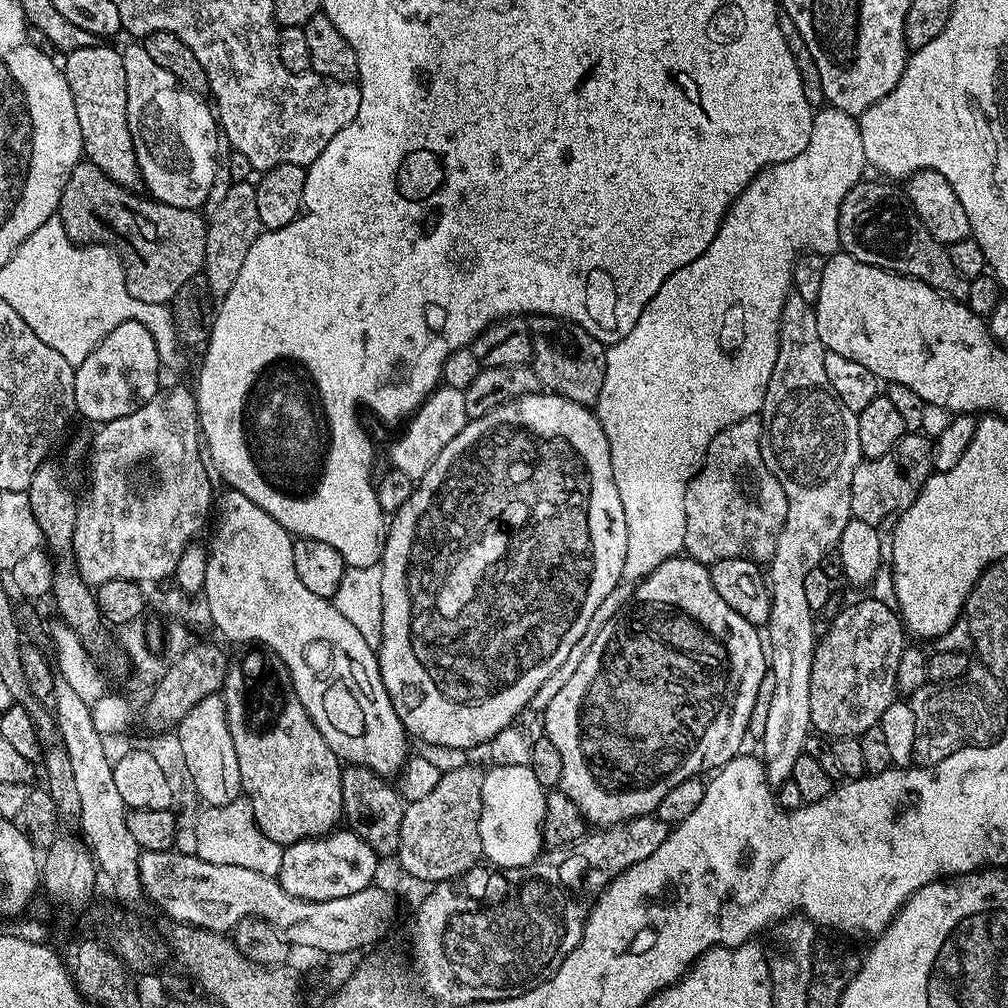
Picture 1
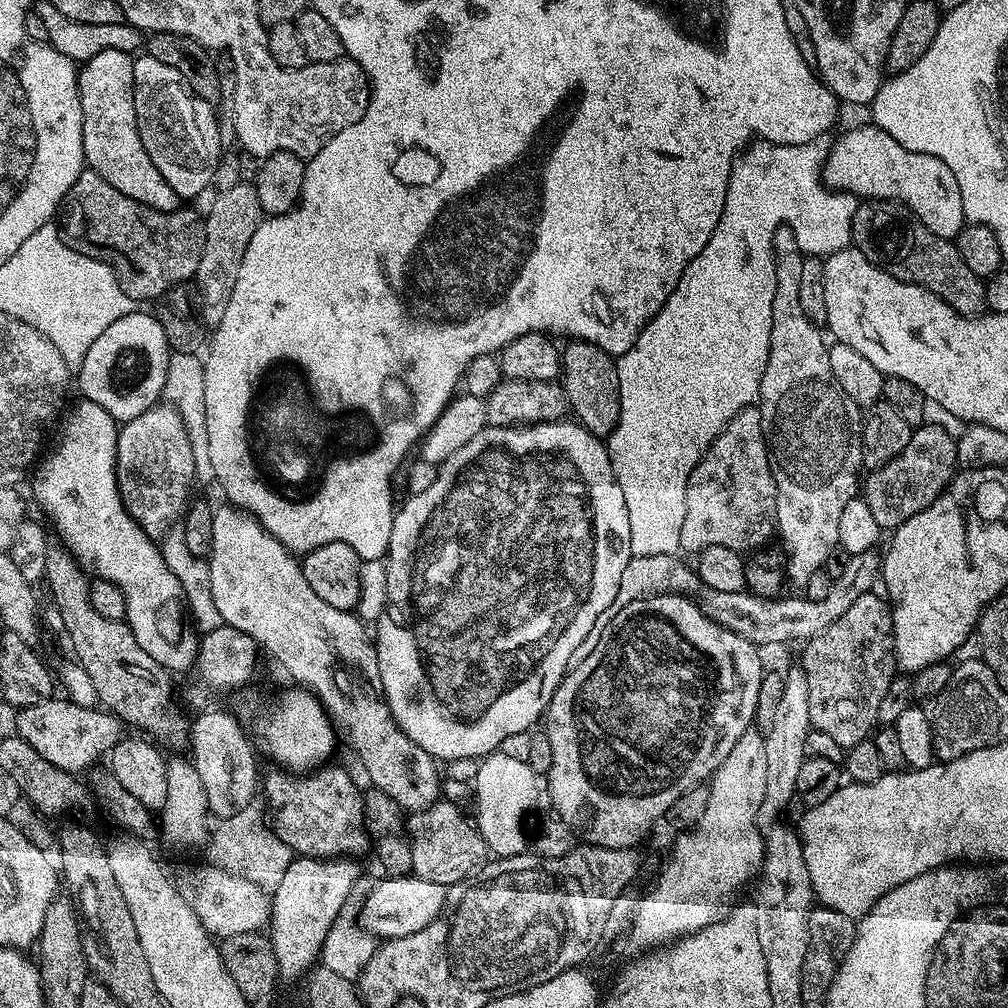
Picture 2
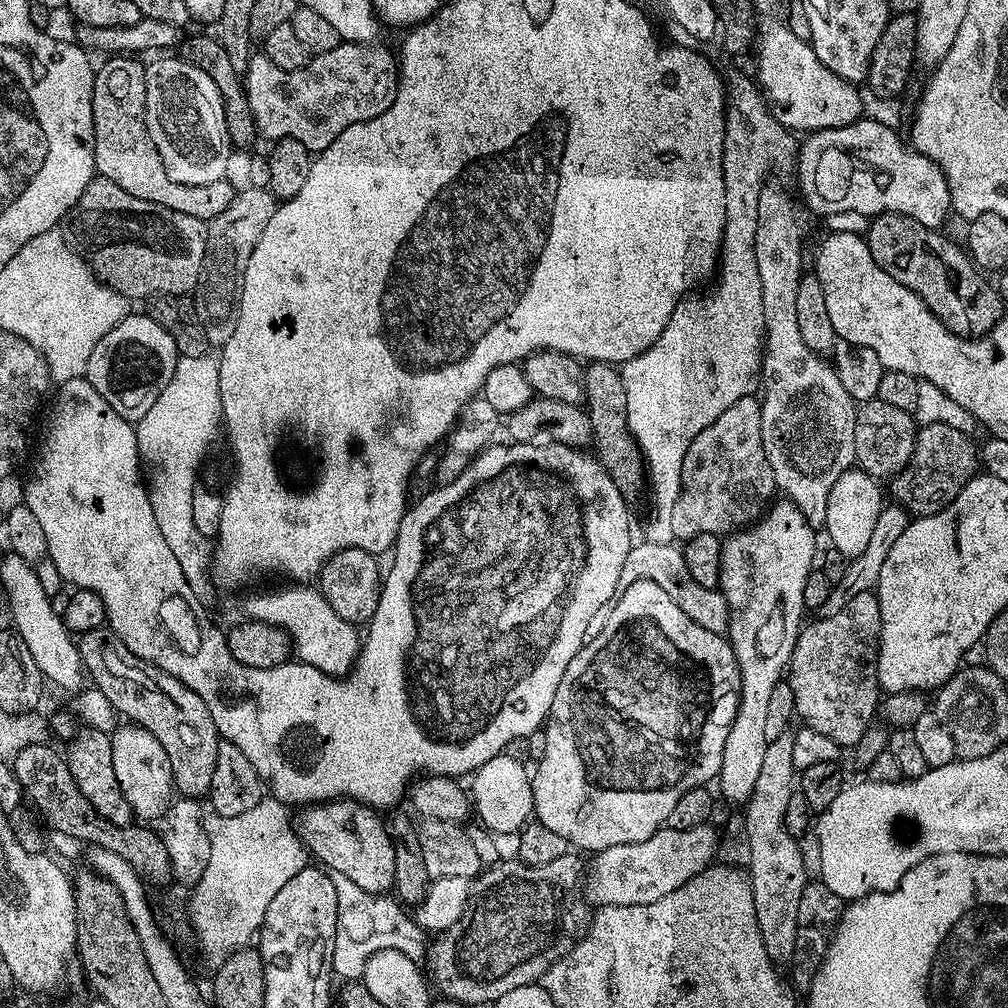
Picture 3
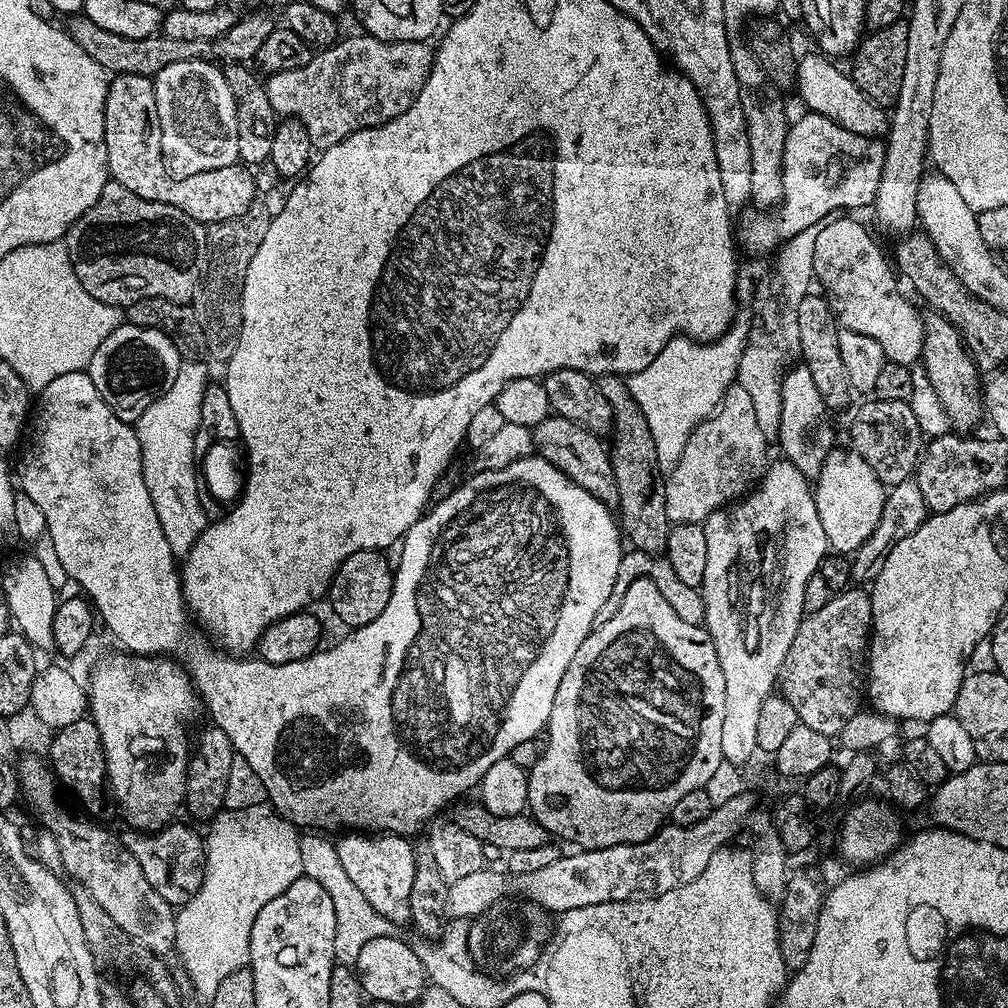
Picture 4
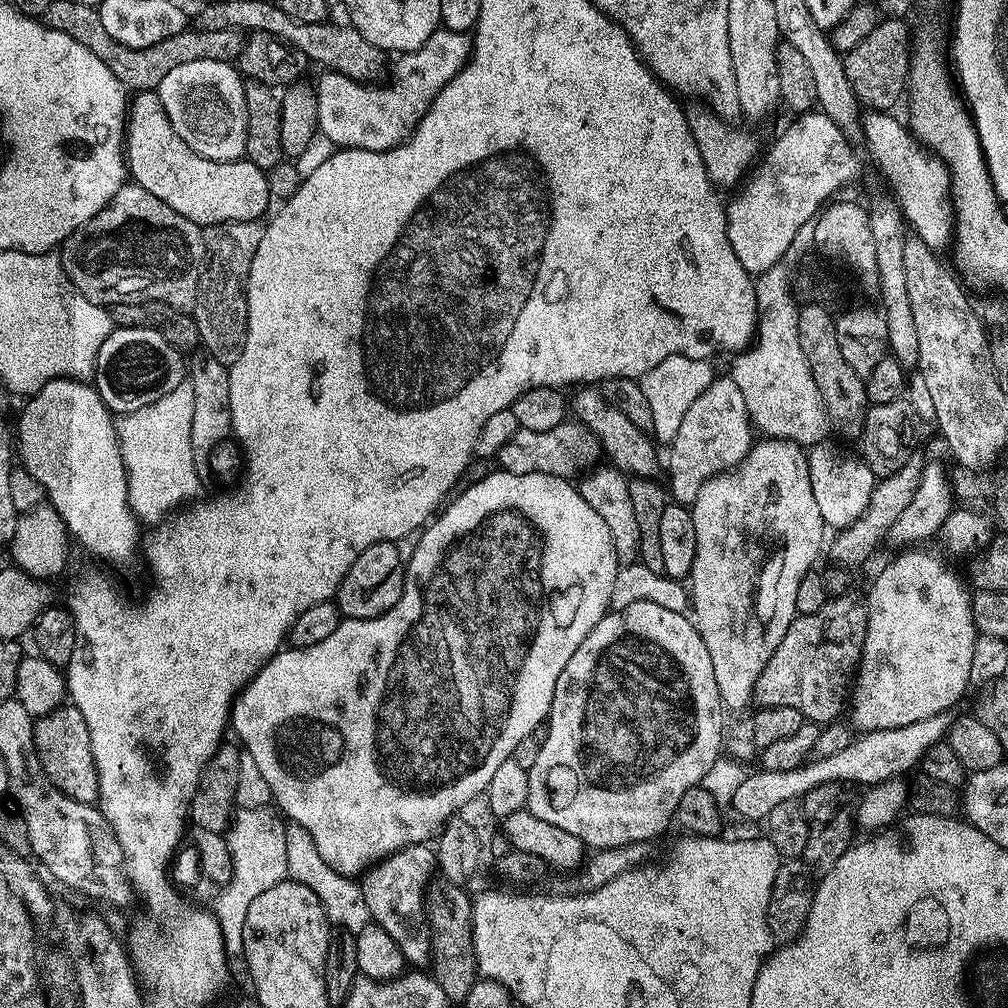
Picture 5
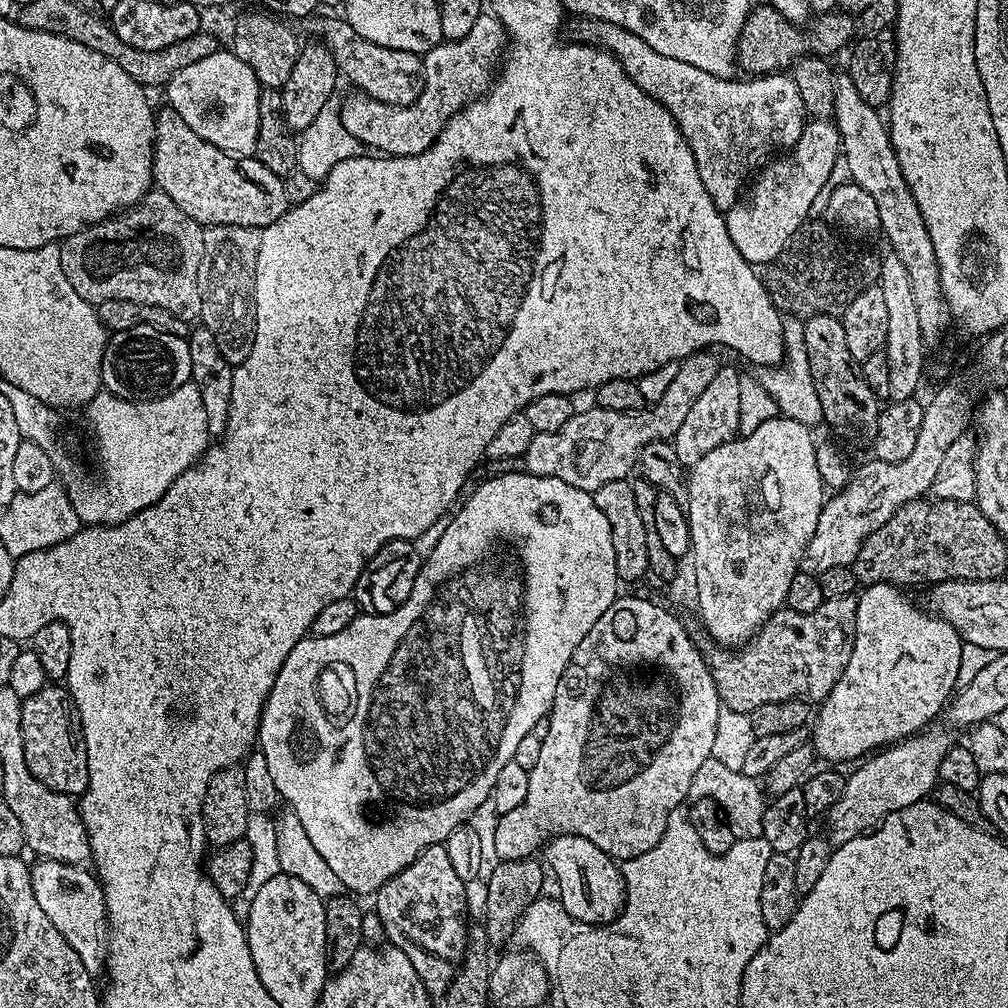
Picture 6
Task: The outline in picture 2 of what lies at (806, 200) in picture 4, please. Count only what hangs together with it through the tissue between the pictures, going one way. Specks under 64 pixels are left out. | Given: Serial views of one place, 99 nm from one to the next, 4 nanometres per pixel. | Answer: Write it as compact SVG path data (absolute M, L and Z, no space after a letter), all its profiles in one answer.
M867 127L852 128L836 141L831 141L822 173L824 187L850 192L857 198L895 202L915 219L921 220L931 232L938 234L938 238L955 241L966 221L962 210L962 190L958 190L958 178L954 178L950 166L925 152L906 150L878 127Z

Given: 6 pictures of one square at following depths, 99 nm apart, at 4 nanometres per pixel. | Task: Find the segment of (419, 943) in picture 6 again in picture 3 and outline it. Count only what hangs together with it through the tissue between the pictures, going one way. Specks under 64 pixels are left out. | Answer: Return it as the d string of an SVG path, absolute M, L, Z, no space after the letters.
M341 798L322 804L314 804L303 809L304 812L295 821L295 832L301 843L313 857L316 856L325 869L340 872L354 886L377 894L388 894L393 891L394 846L388 834L385 821L379 820L377 809L360 804L357 800Z

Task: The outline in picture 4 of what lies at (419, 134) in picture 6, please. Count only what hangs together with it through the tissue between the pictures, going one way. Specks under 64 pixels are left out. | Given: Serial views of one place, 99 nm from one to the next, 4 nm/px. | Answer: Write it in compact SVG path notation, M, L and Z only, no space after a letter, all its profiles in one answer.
M359 34L360 36L348 36L337 39L336 43L325 47L320 52L305 60L301 68L294 70L286 70L285 72L274 72L267 77L266 87L268 97L270 98L270 106L274 106L277 117L280 118L295 118L304 124L304 129L310 134L310 142L313 149L323 150L334 146L338 142L342 142L350 134L354 134L363 128L377 128L380 124L390 122L394 118L398 118L403 112L412 105L412 100L422 90L422 86L428 80L428 75L432 69L432 58L434 48L427 40L411 40L410 42L390 42L389 40L375 40L373 36L367 34Z

